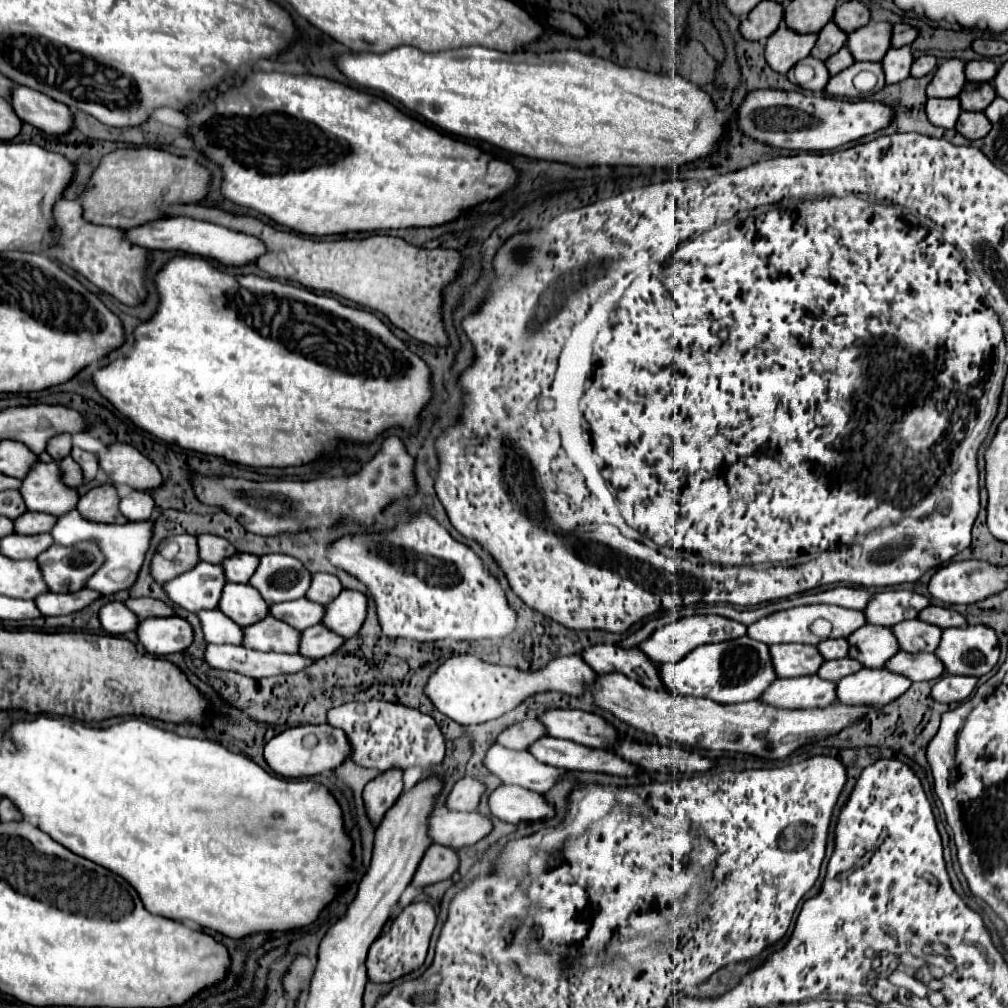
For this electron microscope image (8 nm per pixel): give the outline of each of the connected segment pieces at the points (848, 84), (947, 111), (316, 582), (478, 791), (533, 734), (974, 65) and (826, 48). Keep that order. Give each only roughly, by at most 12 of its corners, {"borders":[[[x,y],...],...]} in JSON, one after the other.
{"borders":[[[854,63],[830,77],[826,95],[860,97],[852,79],[864,69],[878,77],[878,89],[884,87],[880,63]],[[928,99],[926,117],[932,125],[952,129],[960,101]],[[314,573],[306,599],[326,605],[342,585],[334,575]],[[462,777],[448,793],[450,811],[474,811],[484,785]],[[536,719],[506,727],[496,743],[524,751],[528,743],[544,737]],[[988,59],[966,63],[966,81],[990,81],[996,65]],[[830,21],[810,55],[824,61],[844,47],[848,35]]]}

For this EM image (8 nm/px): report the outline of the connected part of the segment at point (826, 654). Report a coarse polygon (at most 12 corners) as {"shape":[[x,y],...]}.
{"shape":[[824,639],[818,651],[826,661],[848,655],[846,639]]}

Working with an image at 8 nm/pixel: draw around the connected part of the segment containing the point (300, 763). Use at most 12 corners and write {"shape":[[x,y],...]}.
{"shape":[[298,725],[264,747],[282,777],[310,777],[348,757],[344,731]]}

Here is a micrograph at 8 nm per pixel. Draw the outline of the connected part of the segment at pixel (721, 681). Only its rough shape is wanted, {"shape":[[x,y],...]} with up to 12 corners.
{"shape":[[744,635],[700,645],[660,679],[716,703],[760,697],[776,675]]}

